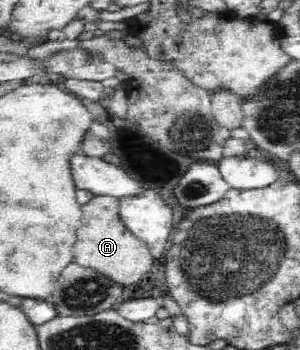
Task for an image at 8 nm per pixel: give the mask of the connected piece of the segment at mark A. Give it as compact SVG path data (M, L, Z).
M95 196L81 207L81 224L74 244L74 261L102 274L114 285L134 286L147 276L153 264L150 250L122 225L118 217L119 200L113 196Z

